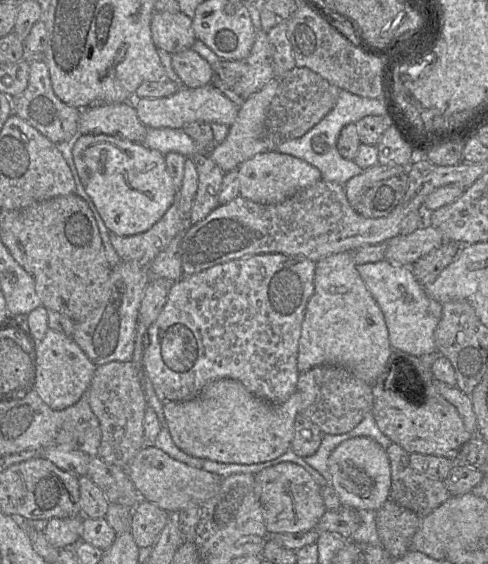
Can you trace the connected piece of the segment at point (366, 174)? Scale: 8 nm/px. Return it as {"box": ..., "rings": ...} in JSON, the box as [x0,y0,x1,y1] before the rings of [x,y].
{"box":[344,164,409,207],"rings":[[[376,164],[367,170],[363,170],[359,175],[350,178],[344,185],[348,202],[354,207],[358,203],[359,197],[370,186],[380,180],[388,179],[401,173],[407,173],[408,167],[409,166]]]}

